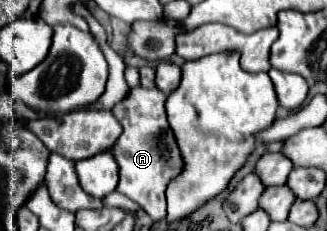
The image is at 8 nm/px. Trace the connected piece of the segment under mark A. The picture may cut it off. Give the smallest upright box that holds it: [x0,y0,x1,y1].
[110,88,184,210]

